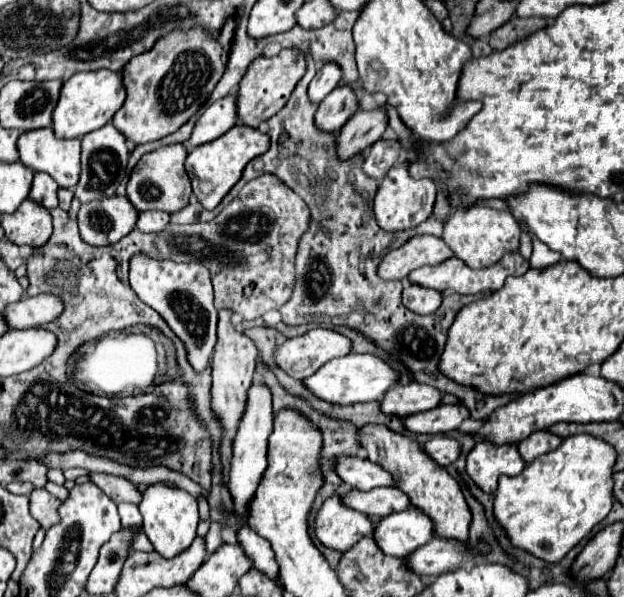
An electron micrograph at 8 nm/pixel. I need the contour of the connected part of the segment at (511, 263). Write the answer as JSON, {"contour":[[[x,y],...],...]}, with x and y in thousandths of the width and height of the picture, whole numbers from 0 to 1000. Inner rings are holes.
{"contour":[[[809,427],[800,441],[787,444],[787,447],[777,447],[777,451],[752,451],[748,444],[742,444],[732,430],[723,430],[704,444],[694,444],[694,447],[675,447],[675,451],[665,451],[662,457],[655,457],[655,471],[662,477],[675,477],[675,481],[688,481],[688,484],[697,484],[704,491],[723,484],[736,494],[748,494],[748,491],[771,491],[771,487],[796,487],[806,481],[809,467],[816,461],[838,461],[841,454],[848,451],[848,441],[832,427]]]}

